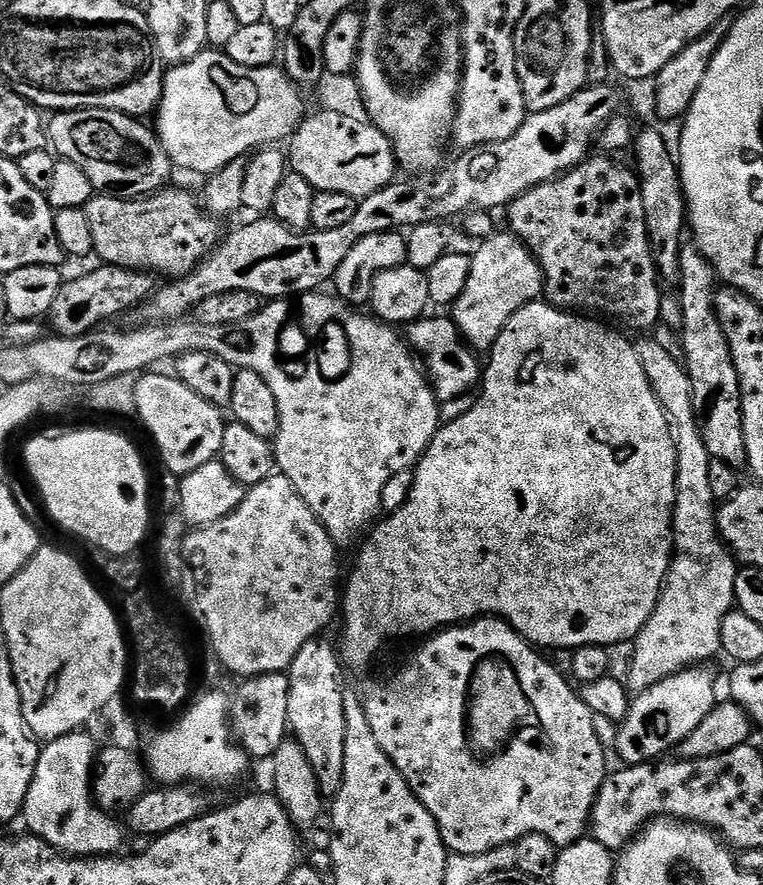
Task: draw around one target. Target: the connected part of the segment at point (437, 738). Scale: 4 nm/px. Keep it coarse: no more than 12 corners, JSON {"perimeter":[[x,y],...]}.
{"perimeter":[[499,616],[362,695],[449,853],[585,839],[597,717]]}

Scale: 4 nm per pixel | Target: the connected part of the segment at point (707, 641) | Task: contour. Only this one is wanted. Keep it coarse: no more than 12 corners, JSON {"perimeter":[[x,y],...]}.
{"perimeter":[[683,363],[643,370],[676,437],[672,564],[636,635],[633,693],[721,655],[738,561]]}

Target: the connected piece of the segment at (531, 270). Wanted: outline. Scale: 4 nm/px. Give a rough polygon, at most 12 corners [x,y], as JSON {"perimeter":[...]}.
{"perimeter":[[511,231],[471,253],[450,319],[487,353],[544,295],[539,262]]}

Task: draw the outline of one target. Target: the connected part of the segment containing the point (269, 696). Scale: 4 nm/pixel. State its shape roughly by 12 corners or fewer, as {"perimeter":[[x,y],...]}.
{"perimeter":[[249,676],[230,696],[234,739],[271,761],[289,739],[290,682]]}

